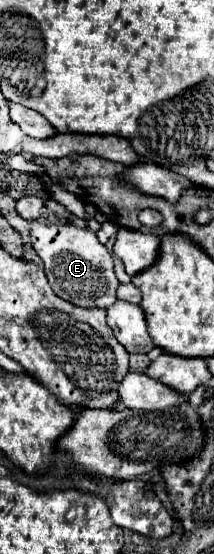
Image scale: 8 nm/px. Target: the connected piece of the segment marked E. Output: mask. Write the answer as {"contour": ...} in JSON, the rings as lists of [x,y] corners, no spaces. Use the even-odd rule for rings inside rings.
{"contour":[[[30,222],[30,236],[32,246],[38,252],[38,256],[44,262],[46,278],[52,286],[52,290],[72,302],[80,308],[102,308],[108,310],[118,298],[116,290],[120,286],[116,274],[114,274],[114,262],[112,254],[98,242],[96,234],[92,230],[76,228],[74,224],[38,224]]]}

